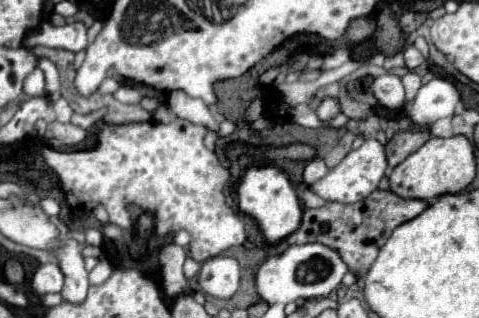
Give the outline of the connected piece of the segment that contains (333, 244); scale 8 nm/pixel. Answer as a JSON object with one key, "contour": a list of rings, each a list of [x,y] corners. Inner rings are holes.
{"contour":[[[376,190],[368,198],[356,202],[356,204],[340,204],[340,202],[328,202],[322,208],[306,208],[302,216],[300,228],[286,238],[288,244],[308,244],[318,242],[324,244],[336,252],[340,252],[340,258],[348,264],[350,272],[362,278],[372,262],[376,260],[380,248],[386,244],[392,230],[412,218],[416,218],[420,212],[428,208],[428,202],[424,200],[406,200],[396,196],[390,190]]]}

